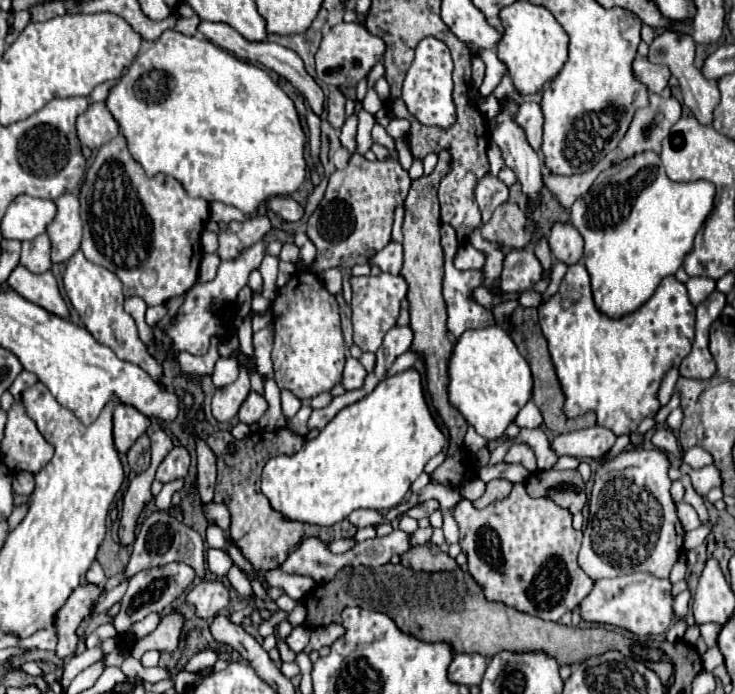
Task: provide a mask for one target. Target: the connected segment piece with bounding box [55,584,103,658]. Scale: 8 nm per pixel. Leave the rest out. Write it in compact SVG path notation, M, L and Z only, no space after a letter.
M83 584L83 586L73 590L73 594L65 602L65 606L57 612L59 642L57 642L55 654L59 658L67 658L67 656L75 654L77 642L79 642L79 638L75 636L75 630L91 614L91 606L99 598L101 592L103 592L101 586Z

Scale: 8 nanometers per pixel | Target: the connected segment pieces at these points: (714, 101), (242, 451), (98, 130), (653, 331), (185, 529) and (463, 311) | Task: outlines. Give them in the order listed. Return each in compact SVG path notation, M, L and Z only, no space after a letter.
M665 32L661 36L655 36L655 40L649 46L649 60L653 64L665 64L671 74L679 80L681 92L683 92L683 104L687 104L693 112L693 116L701 124L711 124L711 114L715 106L719 104L719 88L717 80L707 80L701 70L693 66L693 56L695 56L695 42L687 34L677 34L677 32Z
M281 428L277 432L253 432L245 440L235 442L235 452L227 452L227 432L215 432L207 438L209 448L213 450L217 458L217 486L215 486L215 502L221 502L231 512L231 526L229 536L231 542L241 550L241 554L251 562L251 566L257 572L267 572L273 568L279 568L291 550L295 550L305 538L315 536L323 542L333 542L337 538L351 538L355 536L355 526L349 520L343 520L331 528L315 526L315 524L303 524L303 522L291 522L285 520L279 512L275 512L269 506L269 500L259 490L259 474L269 458L279 454L295 454L303 444L305 438L293 434L287 428Z
M91 102L89 108L77 118L77 136L83 146L97 150L119 134L119 124L107 110L105 102Z
M579 262L569 266L559 292L549 302L539 306L539 324L543 336L547 338L549 354L565 396L563 412L567 418L595 412L599 426L609 428L615 436L623 436L637 430L643 418L653 416L661 408L657 398L661 378L669 372L669 368L679 366L691 352L695 338L695 306L689 302L685 284L675 280L675 276L667 276L639 310L613 320L595 308L587 268Z
M153 512L149 518L145 518L145 522L139 528L139 534L133 542L133 554L129 560L129 566L124 573L113 576L107 580L104 585L104 594L116 587L124 579L129 579L133 574L147 570L147 568L155 568L155 566L163 566L169 562L185 562L189 566L193 566L193 570L197 572L199 578L205 578L205 566L203 566L203 538L189 526L185 526L183 522L179 522L177 518L169 516L167 512Z
M441 222L441 246L443 246L443 252L445 252L445 278L443 278L443 298L447 302L447 330L459 338L465 330L471 330L471 328L487 328L491 324L495 324L495 318L491 314L491 310L483 308L481 304L477 304L473 300L473 290L483 286L483 270L467 270L467 272L461 272L453 266L453 256L457 252L457 234L455 230L449 226L449 224L443 224Z

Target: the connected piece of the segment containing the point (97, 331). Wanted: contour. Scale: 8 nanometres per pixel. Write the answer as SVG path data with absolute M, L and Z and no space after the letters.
M77 250L69 260L67 260L67 270L63 276L65 292L73 304L73 308L79 312L85 328L93 334L93 338L105 346L109 346L121 360L133 362L137 366L143 366L147 374L151 374L155 380L161 376L161 366L157 360L147 352L147 346L141 342L137 334L135 320L123 310L123 292L121 292L121 282L119 278L109 272L107 268L89 262L81 250Z

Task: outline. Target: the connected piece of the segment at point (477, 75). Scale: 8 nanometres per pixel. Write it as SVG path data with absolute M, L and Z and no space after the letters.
M473 56L473 62L471 62L471 72L473 72L473 86L479 88L479 84L483 82L483 76L485 76L485 64L481 58Z

